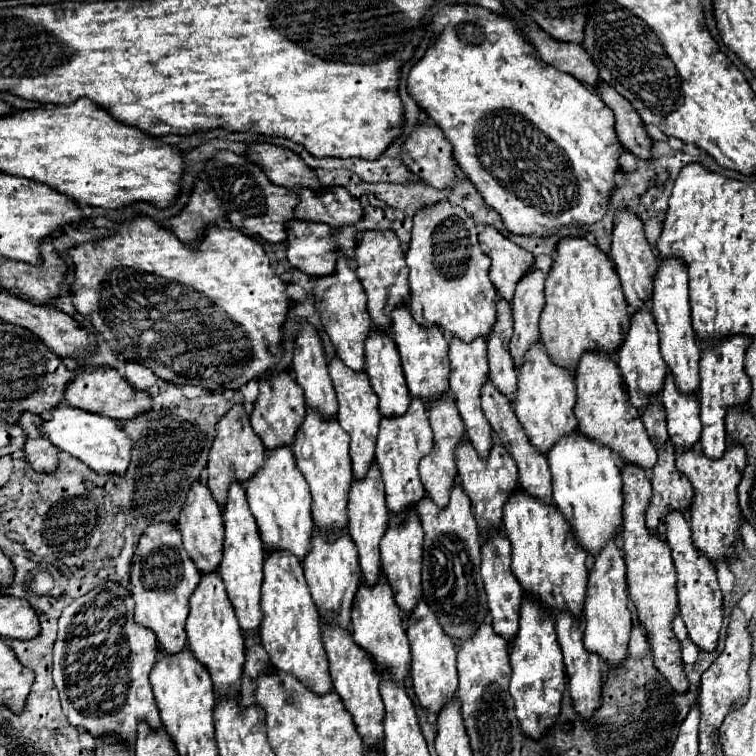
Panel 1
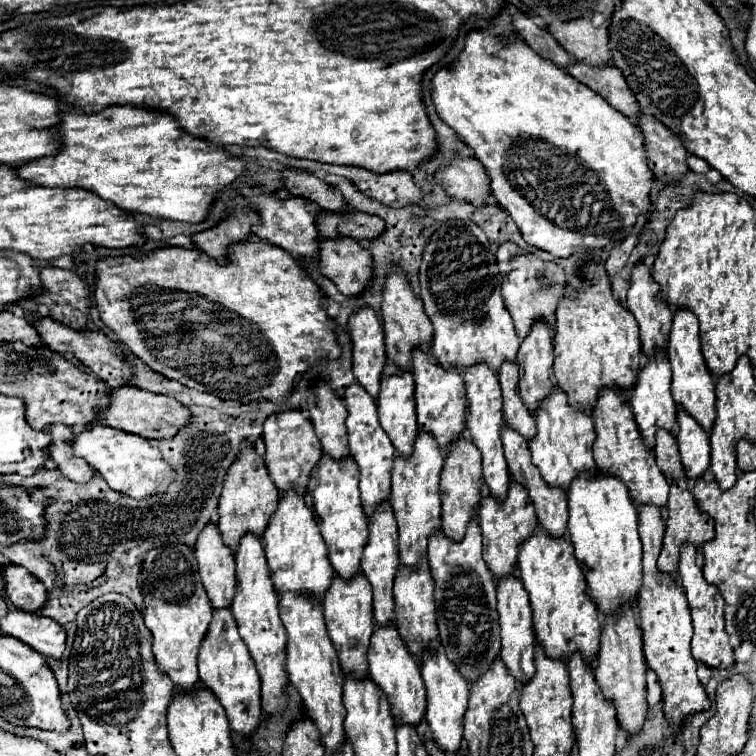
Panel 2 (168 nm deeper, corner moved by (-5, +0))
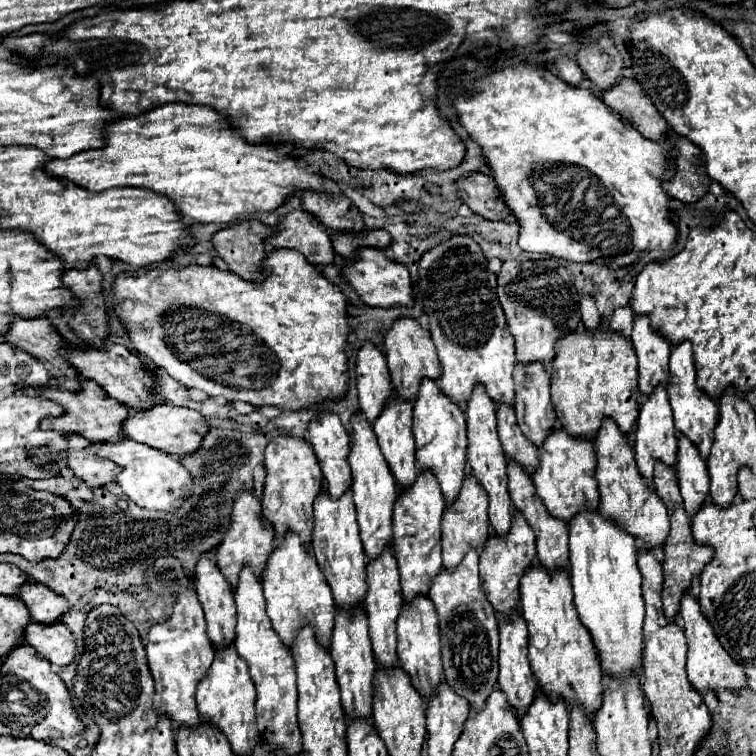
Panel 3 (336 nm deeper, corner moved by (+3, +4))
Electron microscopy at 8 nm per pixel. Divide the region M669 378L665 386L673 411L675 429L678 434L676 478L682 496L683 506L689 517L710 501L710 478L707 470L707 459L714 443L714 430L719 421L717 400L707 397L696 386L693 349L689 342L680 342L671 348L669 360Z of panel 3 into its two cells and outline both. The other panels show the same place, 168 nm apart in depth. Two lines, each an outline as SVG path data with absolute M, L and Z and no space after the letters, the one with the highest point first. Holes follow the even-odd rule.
M680 342L676 347L671 348L669 372L665 388L673 411L677 434L687 437L697 447L702 459L707 460L714 443L714 430L719 421L719 407L717 400L707 397L696 386L693 349L689 342Z
M678 435L676 478L682 496L683 506L689 517L710 501L710 478L707 460L697 451L697 447L684 435Z

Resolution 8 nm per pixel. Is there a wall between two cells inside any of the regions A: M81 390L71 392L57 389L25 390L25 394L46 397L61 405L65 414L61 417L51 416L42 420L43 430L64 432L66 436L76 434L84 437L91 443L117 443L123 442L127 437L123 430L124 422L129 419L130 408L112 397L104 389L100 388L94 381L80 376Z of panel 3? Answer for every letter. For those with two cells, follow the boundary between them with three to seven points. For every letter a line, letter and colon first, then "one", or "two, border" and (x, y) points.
A: one

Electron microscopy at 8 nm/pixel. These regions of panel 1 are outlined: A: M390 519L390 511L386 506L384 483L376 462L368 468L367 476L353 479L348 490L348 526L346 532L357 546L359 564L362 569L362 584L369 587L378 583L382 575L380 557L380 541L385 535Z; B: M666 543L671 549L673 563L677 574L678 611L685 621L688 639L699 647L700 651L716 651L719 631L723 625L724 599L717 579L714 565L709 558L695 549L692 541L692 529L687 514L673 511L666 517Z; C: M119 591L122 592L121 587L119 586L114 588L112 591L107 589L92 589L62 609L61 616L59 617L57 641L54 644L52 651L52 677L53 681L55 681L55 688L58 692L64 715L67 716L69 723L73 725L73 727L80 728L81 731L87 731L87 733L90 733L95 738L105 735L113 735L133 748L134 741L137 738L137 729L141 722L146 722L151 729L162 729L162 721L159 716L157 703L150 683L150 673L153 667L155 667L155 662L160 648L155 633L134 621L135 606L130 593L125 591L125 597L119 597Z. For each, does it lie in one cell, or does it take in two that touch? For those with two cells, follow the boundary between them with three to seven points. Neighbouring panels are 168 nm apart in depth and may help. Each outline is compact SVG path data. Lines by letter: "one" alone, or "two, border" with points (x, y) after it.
A: one
B: one
C: one

